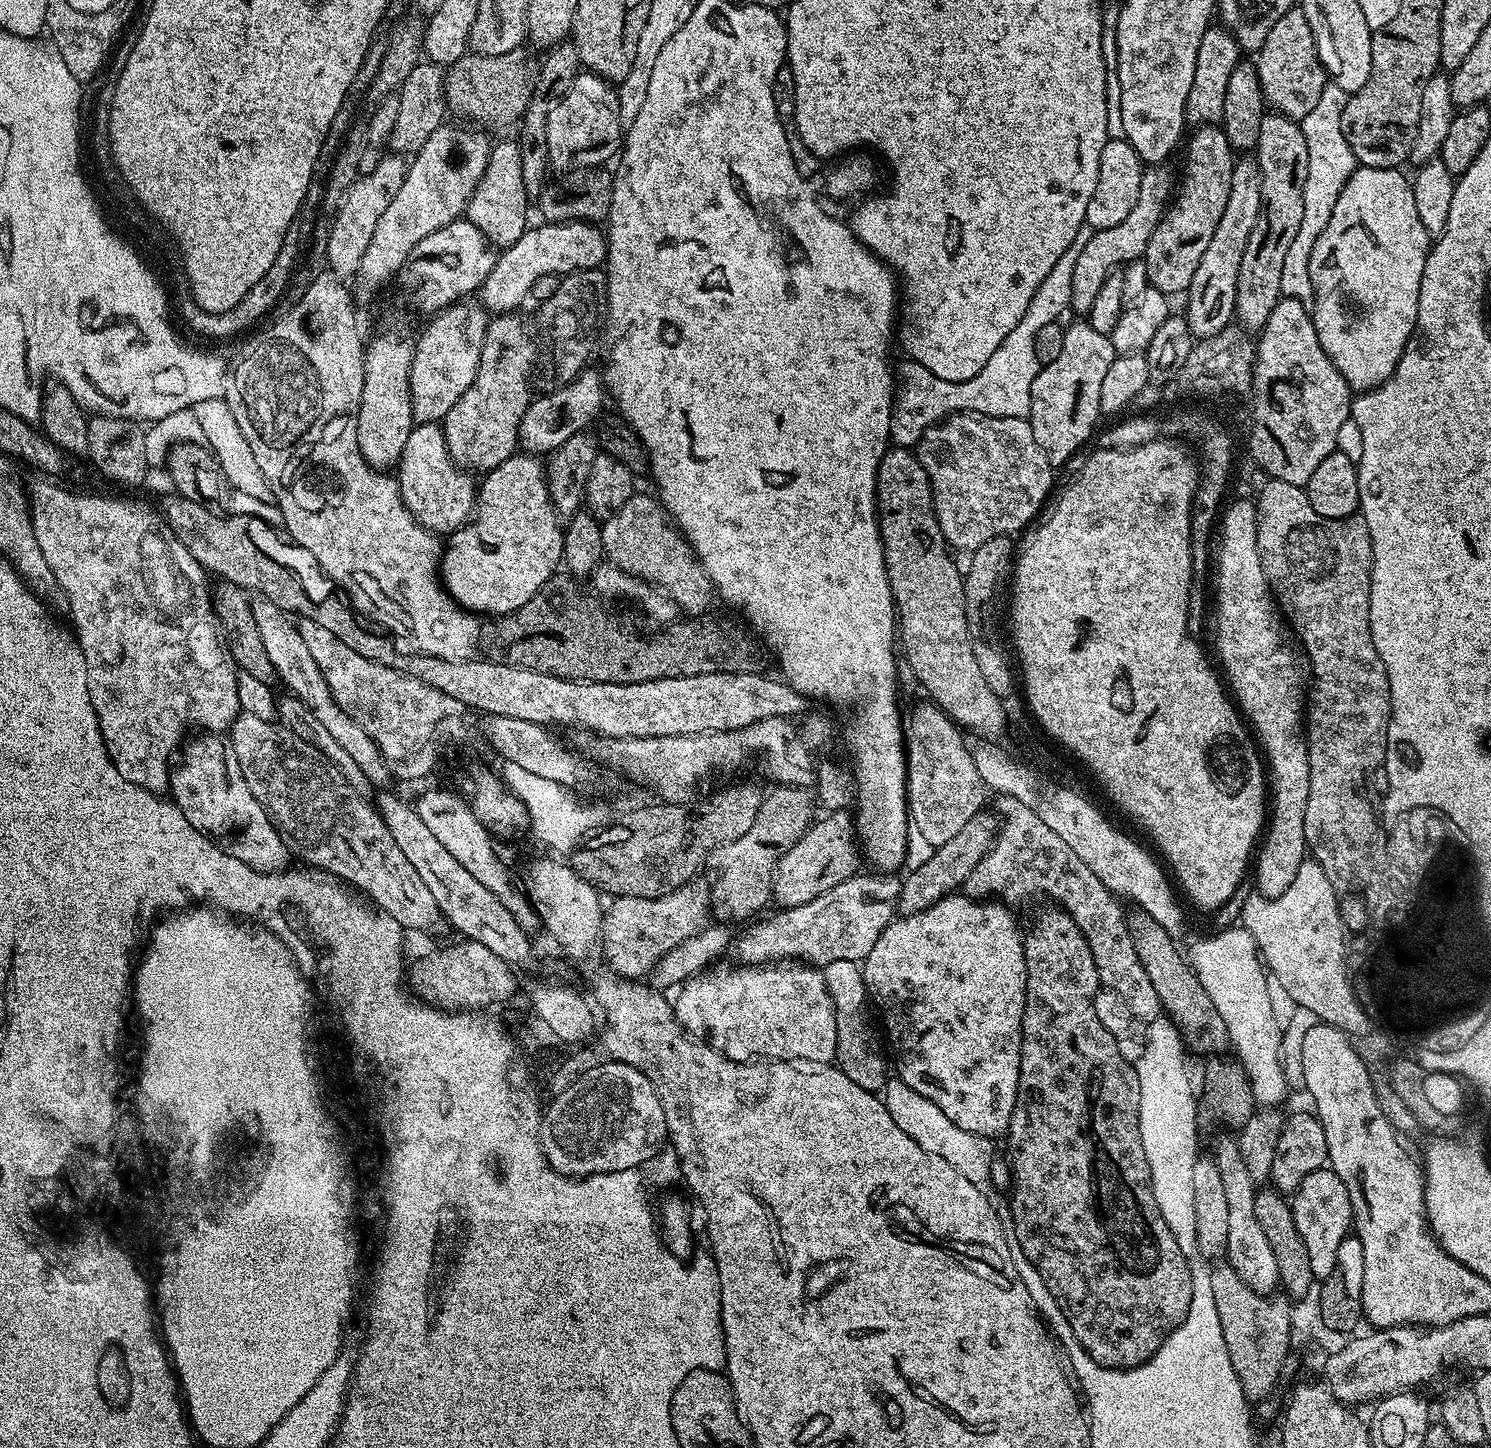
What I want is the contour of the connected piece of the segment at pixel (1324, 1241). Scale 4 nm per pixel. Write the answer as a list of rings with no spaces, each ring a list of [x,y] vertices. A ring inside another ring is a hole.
[[[1325,1166],[1314,1170],[1314,1174],[1306,1174],[1302,1178],[1302,1186],[1290,1200],[1294,1214],[1294,1226],[1298,1226],[1298,1234],[1306,1245],[1306,1255],[1310,1258],[1310,1270],[1317,1281],[1322,1282],[1336,1268],[1338,1258],[1345,1247],[1344,1235],[1349,1235],[1353,1227],[1352,1203],[1346,1190],[1346,1182]]]

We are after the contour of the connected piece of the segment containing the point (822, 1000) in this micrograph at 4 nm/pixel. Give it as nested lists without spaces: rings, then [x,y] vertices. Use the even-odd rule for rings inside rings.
[[[773,962],[763,966],[735,966],[736,968],[718,967],[713,967],[711,970],[704,970],[699,975],[685,980],[679,991],[675,993],[675,995],[677,994],[676,1000],[674,996],[676,1021],[680,1023],[681,1029],[687,1035],[705,1044],[709,1044],[721,1056],[737,1062],[803,1062],[808,1066],[828,1066],[835,1061],[836,1050],[830,1050],[830,1048],[828,1050],[822,1050],[822,1046],[820,1046],[822,1042],[818,1042],[818,1046],[816,1046],[816,1038],[814,1038],[814,1032],[824,1030],[824,1028],[820,1028],[820,1026],[824,1026],[822,1024],[824,1018],[818,1016],[818,1010],[835,1010],[832,1005],[831,994],[827,990],[827,982],[824,980],[823,971],[819,967],[809,966],[803,962]]]

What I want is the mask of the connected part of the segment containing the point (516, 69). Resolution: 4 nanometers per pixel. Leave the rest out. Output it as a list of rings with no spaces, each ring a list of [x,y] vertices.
[[[521,46],[509,53],[493,56],[466,54],[461,60],[453,62],[444,78],[444,103],[447,111],[451,115],[453,112],[454,115],[461,116],[456,117],[461,121],[479,126],[493,137],[515,137],[541,77],[541,61],[535,60],[526,49]]]

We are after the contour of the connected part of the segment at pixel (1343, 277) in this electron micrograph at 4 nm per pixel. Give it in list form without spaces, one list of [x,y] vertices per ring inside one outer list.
[[[1357,167],[1352,177],[1346,182],[1342,194],[1338,194],[1338,203],[1334,206],[1334,214],[1330,214],[1330,222],[1326,230],[1322,230],[1318,242],[1314,242],[1314,250],[1310,253],[1310,282],[1314,282],[1314,302],[1310,306],[1314,330],[1318,334],[1318,342],[1322,342],[1322,350],[1338,366],[1342,378],[1351,386],[1353,393],[1369,392],[1378,387],[1398,366],[1398,358],[1402,358],[1402,350],[1412,337],[1418,318],[1418,294],[1422,286],[1422,270],[1426,266],[1426,258],[1430,247],[1430,237],[1426,226],[1422,226],[1422,218],[1418,218],[1418,210],[1414,207],[1414,194],[1409,177],[1403,176],[1400,168],[1365,168]]]

